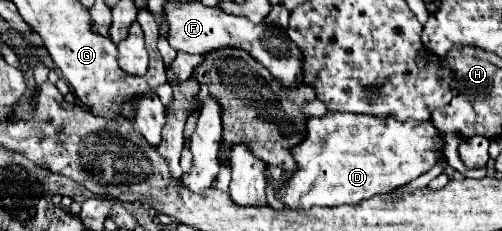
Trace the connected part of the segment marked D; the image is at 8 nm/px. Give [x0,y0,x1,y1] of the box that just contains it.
[266,113,444,211]

